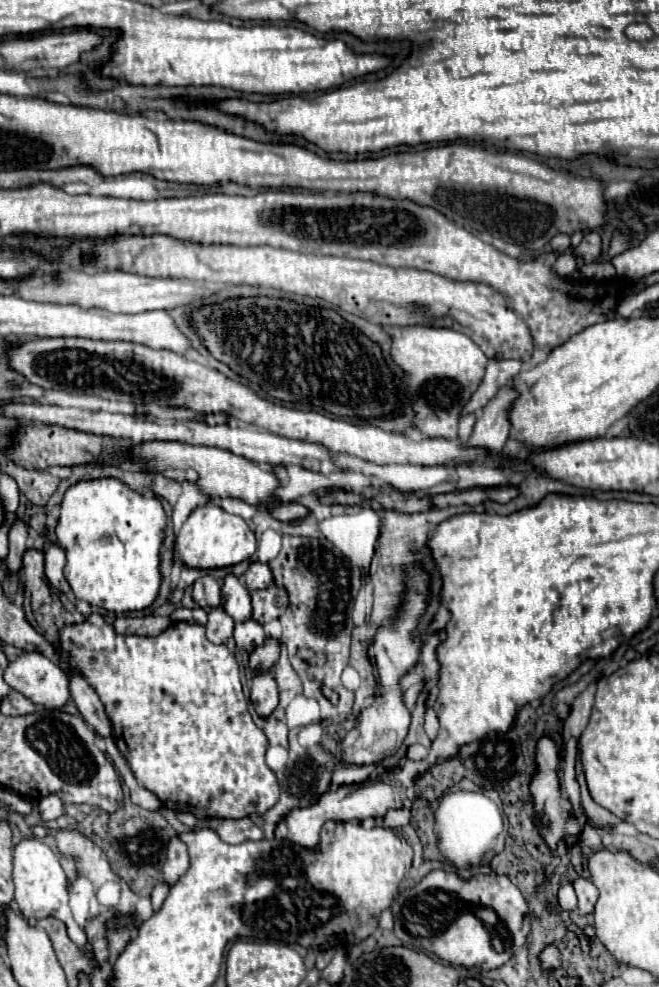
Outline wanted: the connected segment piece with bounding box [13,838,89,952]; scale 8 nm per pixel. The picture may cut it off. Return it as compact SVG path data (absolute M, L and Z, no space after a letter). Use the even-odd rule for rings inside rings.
M23 838L15 850L13 850L13 882L15 882L15 902L21 910L21 914L25 918L57 918L61 922L67 924L69 928L69 938L83 948L85 952L89 952L89 944L85 938L85 932L79 930L79 926L75 924L71 910L69 910L69 880L67 874L59 862L59 856L43 842L33 840L33 838ZM75 930L75 932L71 932Z

